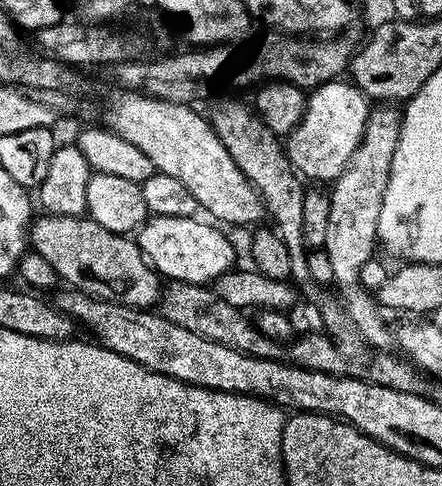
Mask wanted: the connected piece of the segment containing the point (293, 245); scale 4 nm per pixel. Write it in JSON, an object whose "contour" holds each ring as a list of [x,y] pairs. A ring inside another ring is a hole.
{"contour":[[[224,99],[218,102],[210,122],[216,136],[227,147],[227,152],[234,158],[235,164],[243,171],[243,175],[259,192],[264,202],[265,212],[276,221],[275,230],[285,243],[290,254],[289,280],[294,285],[308,283],[312,279],[308,270],[308,249],[303,241],[303,215],[305,188],[295,168],[288,160],[287,152],[274,135],[267,133],[263,124],[253,119],[251,108],[236,99]],[[252,131],[252,143],[247,143],[248,134]]]}

